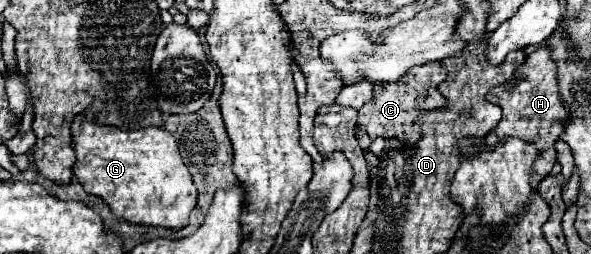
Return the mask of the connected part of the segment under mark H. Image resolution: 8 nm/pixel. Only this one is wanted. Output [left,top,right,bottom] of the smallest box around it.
[487,44,569,186]

